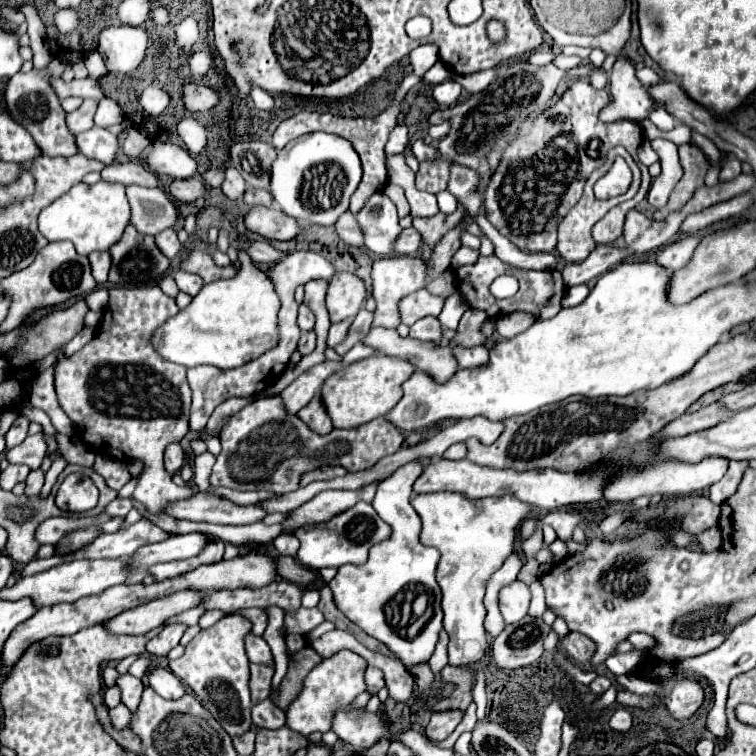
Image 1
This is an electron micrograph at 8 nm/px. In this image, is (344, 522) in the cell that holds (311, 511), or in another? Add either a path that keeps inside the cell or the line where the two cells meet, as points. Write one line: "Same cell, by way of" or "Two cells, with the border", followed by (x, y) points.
Two cells, with the border (291, 532), (294, 528), (306, 525), (307, 523), (329, 521), (331, 517), (344, 513), (347, 509), (354, 507), (361, 501), (372, 504)

